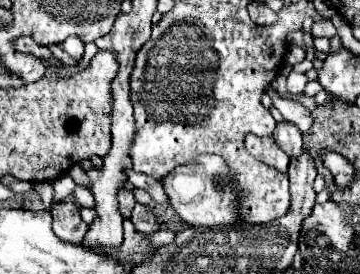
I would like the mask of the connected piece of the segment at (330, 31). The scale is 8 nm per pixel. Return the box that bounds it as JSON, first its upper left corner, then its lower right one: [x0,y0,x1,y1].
[312,19,336,39]

